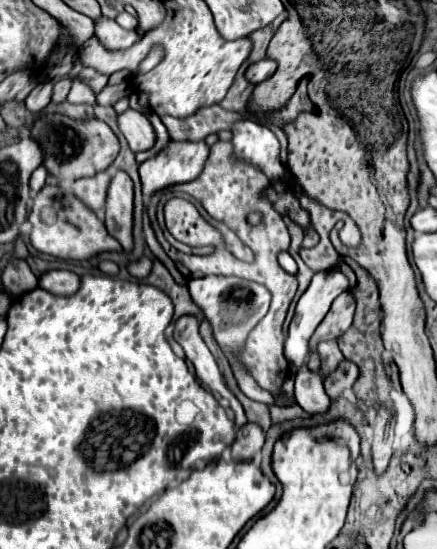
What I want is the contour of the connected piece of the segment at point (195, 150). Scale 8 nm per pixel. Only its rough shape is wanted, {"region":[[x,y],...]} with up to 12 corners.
{"region":[[172,142],[140,164],[142,192],[194,180],[204,142]]}

